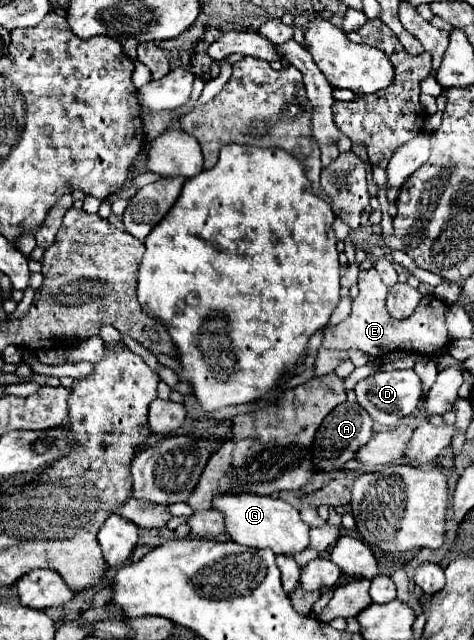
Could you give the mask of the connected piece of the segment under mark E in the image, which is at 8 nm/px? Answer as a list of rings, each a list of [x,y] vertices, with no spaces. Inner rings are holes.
[[[371,267],[369,271],[359,273],[359,295],[353,299],[351,313],[345,321],[335,327],[323,329],[323,347],[327,349],[359,349],[371,357],[385,357],[393,351],[411,351],[419,355],[435,355],[437,349],[447,349],[451,337],[445,325],[447,305],[435,295],[425,295],[411,317],[393,319],[385,309],[387,287],[381,281],[379,273]]]

